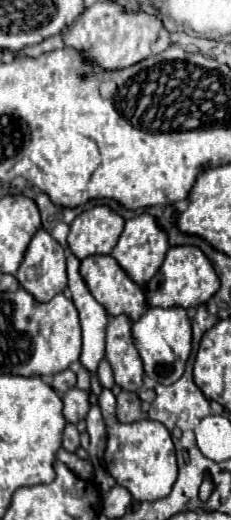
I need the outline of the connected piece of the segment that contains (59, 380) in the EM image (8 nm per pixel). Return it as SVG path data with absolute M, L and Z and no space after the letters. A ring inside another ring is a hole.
M69 368L69 370L63 370L63 372L55 374L51 386L53 386L59 394L63 394L63 392L67 392L69 388L73 388L75 382L77 382L77 376L75 376L75 372Z

